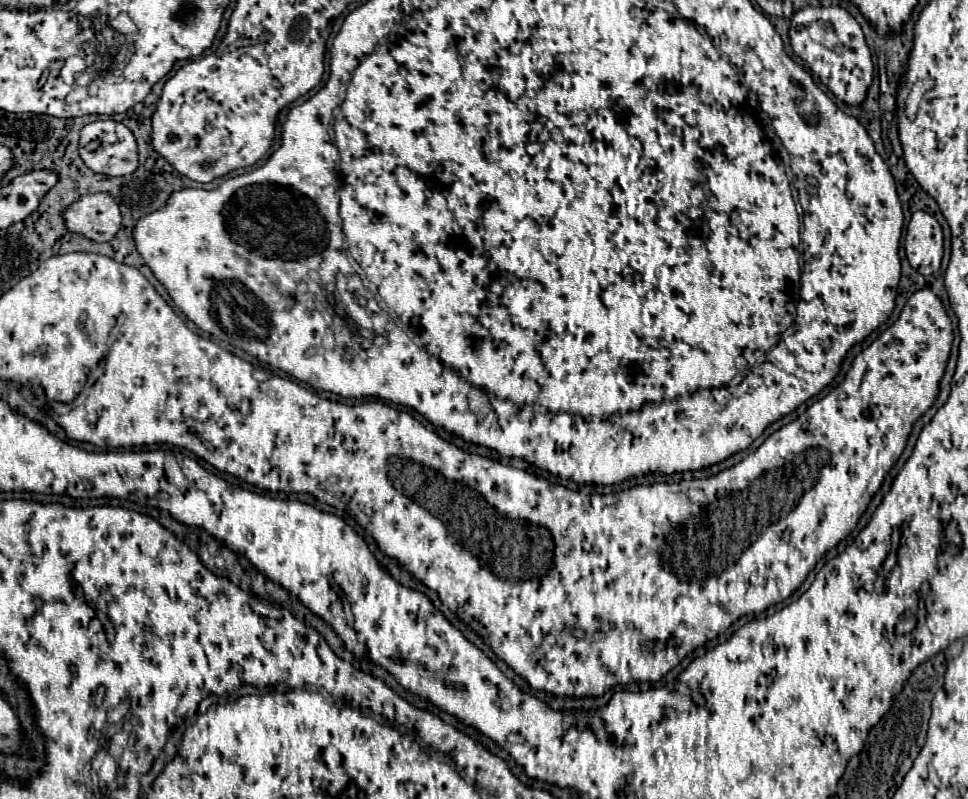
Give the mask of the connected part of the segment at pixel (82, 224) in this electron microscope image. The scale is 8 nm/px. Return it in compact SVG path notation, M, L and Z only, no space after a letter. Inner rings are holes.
M108 193L84 195L64 212L71 232L79 232L95 242L111 240L121 228L119 204Z

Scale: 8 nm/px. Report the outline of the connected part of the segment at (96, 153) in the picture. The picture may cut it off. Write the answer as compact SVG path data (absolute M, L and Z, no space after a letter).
M97 120L81 128L79 154L83 162L93 170L105 176L125 176L137 170L137 142L133 132L121 122L115 120Z

